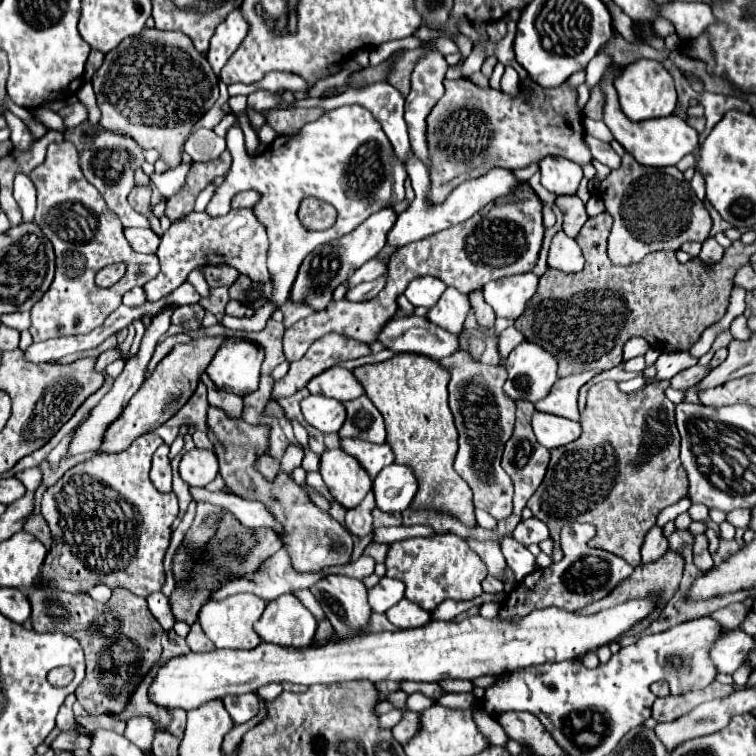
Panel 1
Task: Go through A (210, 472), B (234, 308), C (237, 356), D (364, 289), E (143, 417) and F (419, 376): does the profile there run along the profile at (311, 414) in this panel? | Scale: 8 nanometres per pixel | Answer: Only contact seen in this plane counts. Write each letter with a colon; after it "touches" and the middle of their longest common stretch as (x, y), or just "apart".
A: apart
B: apart
C: apart
D: apart
E: apart
F: apart

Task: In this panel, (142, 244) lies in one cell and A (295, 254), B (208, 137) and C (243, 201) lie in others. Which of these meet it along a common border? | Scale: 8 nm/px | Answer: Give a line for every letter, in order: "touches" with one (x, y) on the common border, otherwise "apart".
A: apart
B: apart
C: apart

